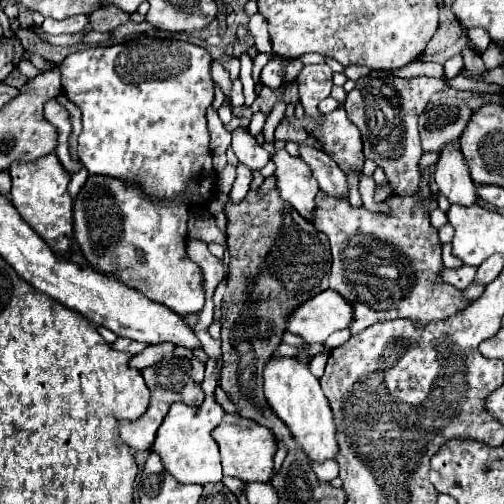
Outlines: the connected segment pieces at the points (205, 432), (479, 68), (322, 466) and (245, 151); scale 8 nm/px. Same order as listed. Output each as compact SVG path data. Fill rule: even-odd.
M208 359L206 363L206 379L204 385L208 385L208 395L200 407L188 407L184 403L174 403L164 417L164 423L158 429L154 451L162 457L162 463L168 473L172 473L180 483L218 483L222 481L222 465L220 465L220 453L218 443L212 439L212 429L220 425L226 411L216 403L214 389L216 389L216 359Z
M465 46L462 50L465 69L472 77L480 78L482 73L486 71L484 63L480 55L472 54L474 52L470 47Z
M324 461L324 463L314 463L312 465L314 473L318 475L320 481L332 481L338 477L338 463L336 461Z
M238 127L232 131L232 149L238 157L240 163L244 163L246 167L254 169L262 169L268 161L270 155L262 149L262 145L256 141L256 137L250 135L248 127Z

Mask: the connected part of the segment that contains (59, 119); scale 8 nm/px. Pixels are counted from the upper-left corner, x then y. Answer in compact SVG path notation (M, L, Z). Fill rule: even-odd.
M54 99L46 103L44 113L46 113L46 119L48 119L54 127L56 127L56 123L70 123L70 119L68 119L68 111L66 111L62 105L58 105Z

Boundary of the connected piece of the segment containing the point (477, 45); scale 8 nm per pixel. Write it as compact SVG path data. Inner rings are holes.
M472 28L468 30L468 36L474 43L473 50L478 52L484 52L491 42L488 32L483 28Z

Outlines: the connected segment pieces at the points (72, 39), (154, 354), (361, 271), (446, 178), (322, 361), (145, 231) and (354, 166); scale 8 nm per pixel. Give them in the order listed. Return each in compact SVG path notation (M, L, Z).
M34 25L34 31L52 45L74 45L74 43L80 43L84 37L84 35L48 35L48 33L42 33L40 25Z
M162 343L162 345L148 345L144 351L140 351L140 353L136 353L136 355L132 355L132 359L130 359L130 367L134 367L134 369L138 369L138 371L142 371L142 369L146 369L146 367L150 367L150 365L154 365L154 363L158 363L164 355L168 355L168 353L172 353L174 351L174 345L172 343Z
M424 169L422 175L422 189L414 197L402 197L402 195L390 195L386 203L390 205L392 213L372 213L368 209L354 209L348 199L332 197L328 193L316 195L316 221L314 227L318 227L324 235L328 235L330 247L332 247L332 273L330 273L330 289L344 295L354 305L354 323L350 325L352 333L360 333L366 327L378 323L378 321L392 321L392 319L412 319L418 329L428 325L436 319L446 319L450 315L460 313L470 303L462 297L462 291L444 283L440 275L442 259L438 257L438 231L430 225L426 209L422 209L422 203L430 195L430 169Z
M446 145L440 151L440 159L434 167L434 179L438 183L440 193L458 205L474 205L476 203L476 185L468 173L466 161L454 145Z
M320 353L320 355L314 355L312 357L312 361L310 361L310 371L316 375L316 377L322 377L322 373L324 373L324 367L326 367L326 355L324 353Z
M90 175L74 201L74 235L84 259L178 315L200 313L204 307L204 277L186 253L186 223L188 207L182 201L146 201L136 185L102 175Z
M343 107L341 109L334 109L328 115L322 115L318 121L310 121L310 117L304 119L296 119L290 117L290 121L286 121L286 117L278 123L276 127L276 139L280 141L294 141L298 145L310 145L318 151L326 151L344 173L358 173L362 175L362 165L364 165L364 155L362 155L362 137L358 127L346 117L346 111Z

